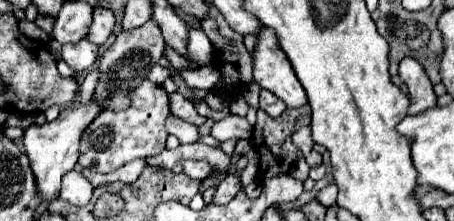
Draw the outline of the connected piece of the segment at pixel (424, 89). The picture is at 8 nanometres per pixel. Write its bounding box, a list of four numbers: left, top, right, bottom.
[398,57,436,115]

